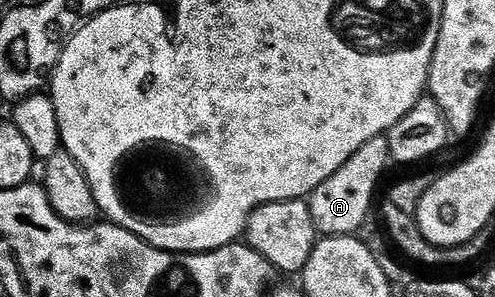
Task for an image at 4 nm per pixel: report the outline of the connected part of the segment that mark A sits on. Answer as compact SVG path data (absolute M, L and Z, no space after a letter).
M386 137L374 138L367 142L333 176L329 176L323 183L311 191L309 205L311 214L315 217L316 227L327 236L355 236L360 233L359 229L367 222L371 214L371 205L375 202L375 189L387 170L387 165L392 165L391 149Z

